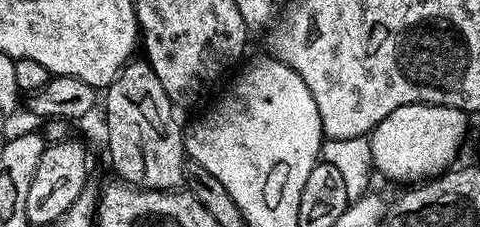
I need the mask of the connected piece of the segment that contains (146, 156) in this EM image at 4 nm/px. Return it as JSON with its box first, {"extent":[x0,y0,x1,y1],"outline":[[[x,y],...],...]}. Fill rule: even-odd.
{"extent":[105,58,185,192],"outline":[[[135,58],[117,74],[117,78],[105,89],[107,95],[107,152],[111,155],[111,168],[120,181],[134,188],[157,192],[173,192],[185,184],[184,129],[175,121],[176,109],[171,103],[165,86],[161,86],[153,66],[146,59]]]}

